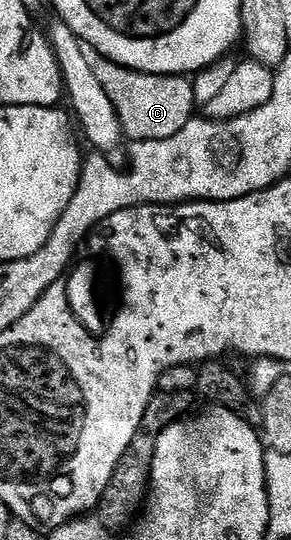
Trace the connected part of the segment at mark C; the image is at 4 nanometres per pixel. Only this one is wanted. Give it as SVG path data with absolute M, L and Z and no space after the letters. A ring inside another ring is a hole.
M84 45L84 57L88 59L96 80L100 80L101 87L108 94L108 100L112 100L127 139L140 142L170 139L182 131L184 125L195 115L197 103L192 82L187 77L140 73L138 70L126 69L88 45Z

